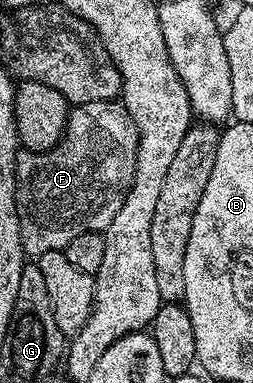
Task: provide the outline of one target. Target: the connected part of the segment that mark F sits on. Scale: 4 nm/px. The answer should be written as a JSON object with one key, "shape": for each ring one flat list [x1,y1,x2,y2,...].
{"shape":[[119,100,99,101,69,108,64,140,56,148,44,153,17,152,16,214,29,258,64,249,77,235,107,229,134,183,139,142,128,108]]}

